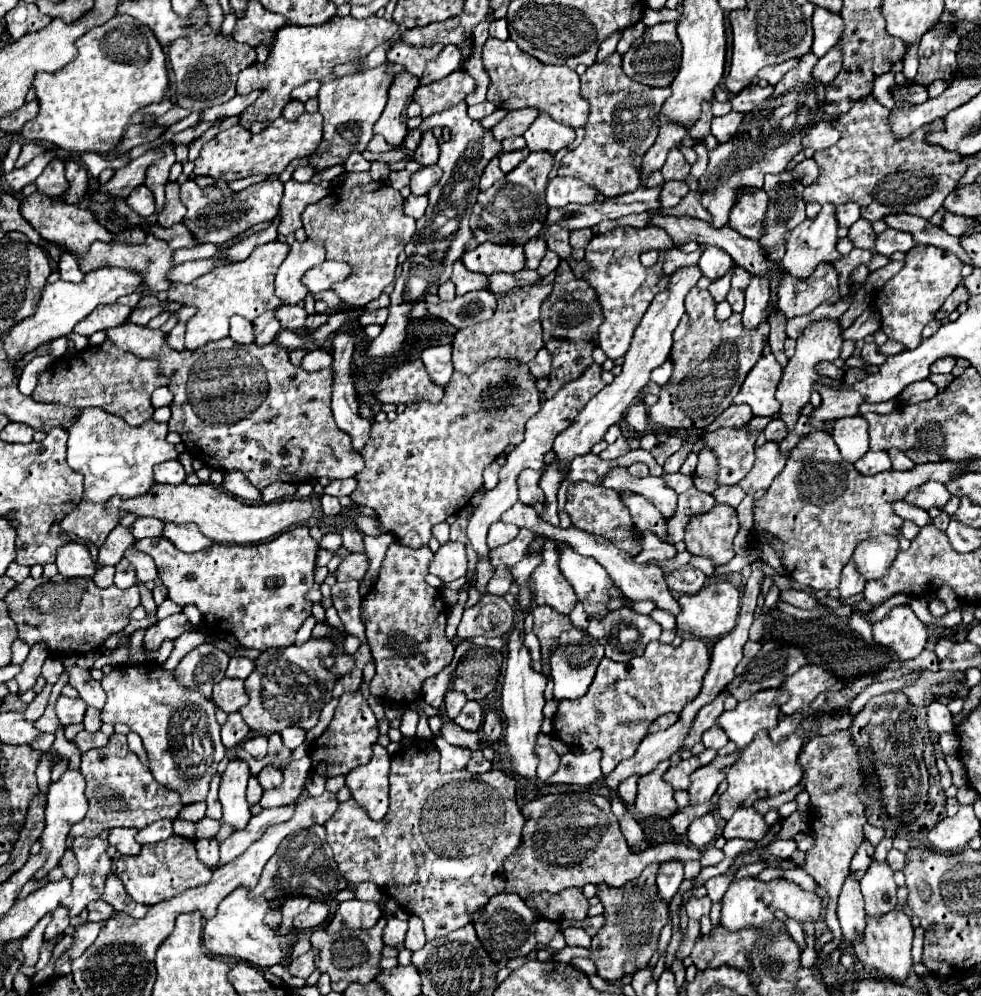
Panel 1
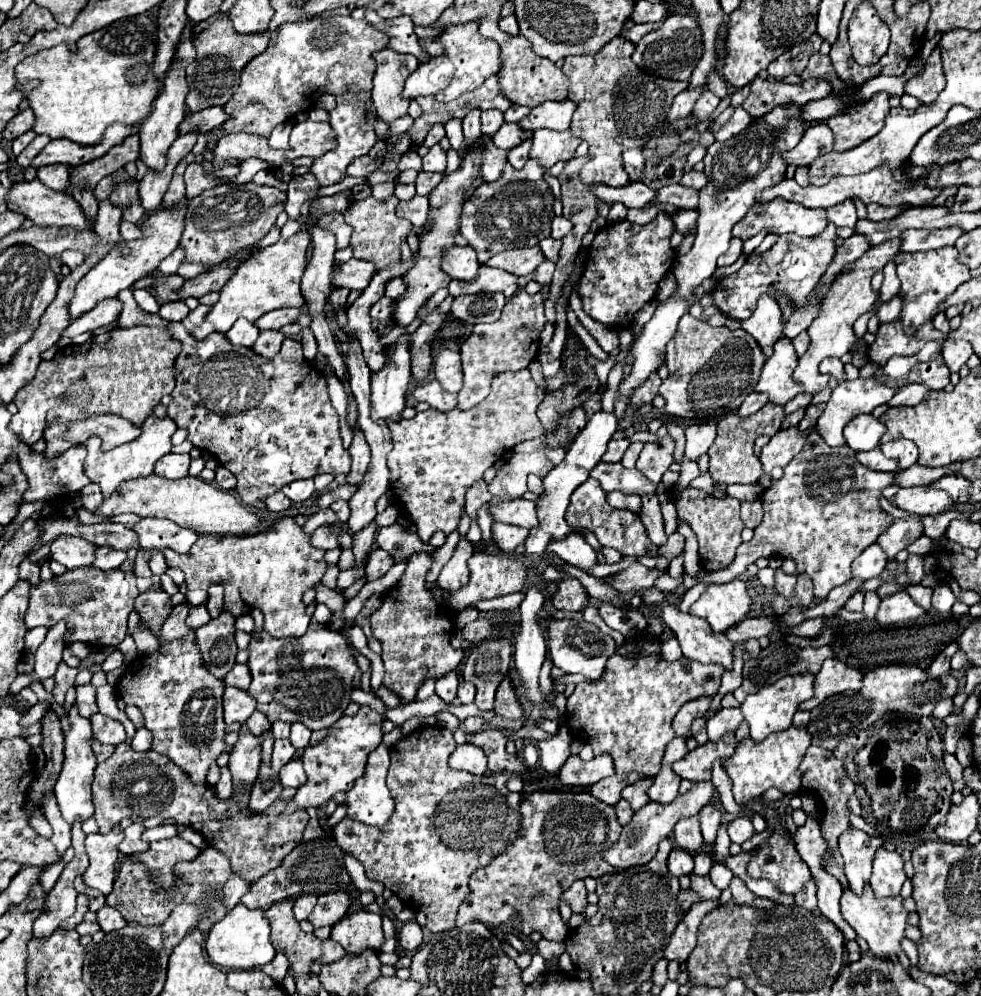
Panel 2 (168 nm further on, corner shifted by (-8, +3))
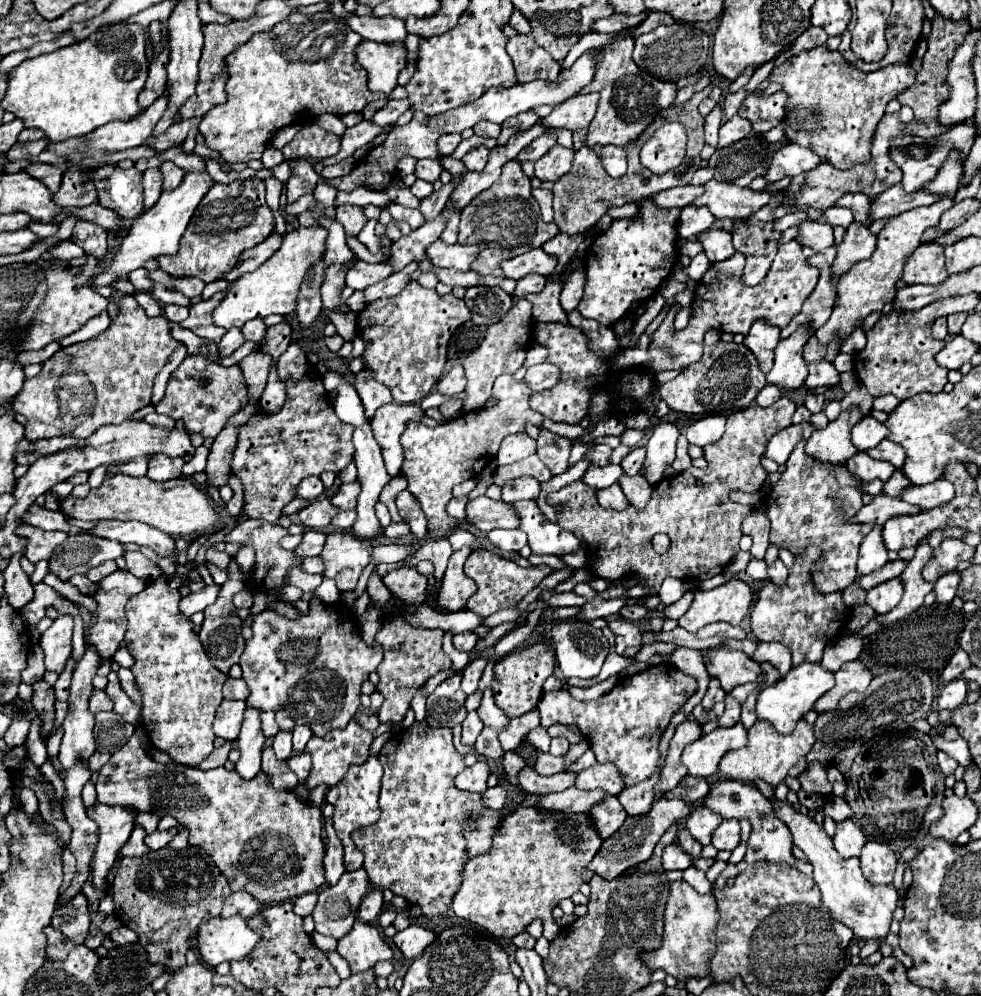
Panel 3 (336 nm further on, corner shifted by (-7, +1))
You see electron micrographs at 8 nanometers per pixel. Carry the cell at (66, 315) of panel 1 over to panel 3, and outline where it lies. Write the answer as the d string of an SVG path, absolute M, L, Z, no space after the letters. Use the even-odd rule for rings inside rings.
M195 171L195 173L187 173L183 183L177 189L163 191L159 197L159 203L155 203L155 207L143 211L143 215L139 215L139 219L133 219L131 229L129 229L127 237L121 241L119 251L115 253L113 261L107 265L107 269L103 273L93 277L93 283L89 287L93 291L99 291L101 287L113 287L115 279L127 277L131 271L145 267L145 263L149 259L157 259L161 255L173 255L179 249L179 239L183 237L195 207L199 205L205 191L211 189L213 183L215 181L207 175L207 171Z

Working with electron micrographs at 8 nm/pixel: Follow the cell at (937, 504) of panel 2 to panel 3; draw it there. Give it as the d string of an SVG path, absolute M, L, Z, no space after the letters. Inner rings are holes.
M879 495L875 497L869 505L865 505L857 515L855 515L855 523L875 523L875 525L883 525L887 519L897 517L897 515L917 515L921 511L921 507L909 505L899 497L889 497L889 495ZM891 511L891 513L889 513ZM895 511L895 513L893 513ZM897 511L909 511L909 513L897 513Z

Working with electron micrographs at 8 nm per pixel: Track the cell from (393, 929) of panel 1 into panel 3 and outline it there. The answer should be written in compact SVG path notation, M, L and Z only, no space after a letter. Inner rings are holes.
M409 925L407 929L399 931L395 937L393 937L393 943L401 949L401 953L407 957L407 959L415 959L419 957L425 947L435 939L435 933L429 931L429 929L423 929L419 925Z

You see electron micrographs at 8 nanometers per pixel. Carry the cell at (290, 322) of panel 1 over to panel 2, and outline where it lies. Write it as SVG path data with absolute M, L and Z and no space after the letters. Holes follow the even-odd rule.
M280 309L280 311L272 311L272 313L266 313L264 317L258 317L254 321L254 325L264 331L264 329L280 329L288 323L294 323L296 317L300 315L300 309Z

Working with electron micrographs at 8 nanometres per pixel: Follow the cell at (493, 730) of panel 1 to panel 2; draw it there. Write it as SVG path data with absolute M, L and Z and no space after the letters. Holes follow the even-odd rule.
M504 677L504 681L500 681L500 685L498 685L494 711L496 711L496 715L510 717L510 719L520 719L524 715L524 707L520 705L520 701L516 697L516 689L514 689L510 677Z

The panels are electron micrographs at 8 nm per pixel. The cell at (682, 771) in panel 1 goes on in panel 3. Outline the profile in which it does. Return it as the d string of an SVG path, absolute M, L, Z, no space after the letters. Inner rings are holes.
M741 723L727 729L717 727L709 735L687 745L681 755L681 763L687 767L689 775L705 779L717 773L719 759L725 753L741 749L745 745L747 745L747 731Z

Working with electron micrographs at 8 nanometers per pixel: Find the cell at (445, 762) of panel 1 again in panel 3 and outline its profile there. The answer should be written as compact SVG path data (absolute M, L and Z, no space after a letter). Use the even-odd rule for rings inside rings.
M479 759L475 765L465 767L457 777L455 785L463 791L471 793L483 793L487 789L487 777L489 777L489 765L485 759Z

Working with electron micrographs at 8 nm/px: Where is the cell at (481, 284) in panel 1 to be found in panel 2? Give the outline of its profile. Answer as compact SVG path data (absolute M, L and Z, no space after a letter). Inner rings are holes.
M454 245L452 249L448 249L448 253L444 253L442 269L452 279L474 281L474 277L478 273L478 267L480 267L480 263L478 263L476 251L472 247L458 247L458 245Z

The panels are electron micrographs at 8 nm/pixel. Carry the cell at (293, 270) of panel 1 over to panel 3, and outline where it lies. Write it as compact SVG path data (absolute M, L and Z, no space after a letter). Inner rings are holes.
M339 205L335 207L337 215L335 221L339 221L345 227L345 233L349 237L357 237L363 229L363 225L367 223L367 217L363 215L363 209L357 205Z

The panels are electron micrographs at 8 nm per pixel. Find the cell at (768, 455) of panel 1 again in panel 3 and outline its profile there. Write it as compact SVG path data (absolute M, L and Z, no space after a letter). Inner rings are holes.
M789 425L783 431L775 433L765 449L765 457L773 459L775 463L783 465L787 461L787 457L791 455L791 451L795 449L795 445L799 443L799 439L803 439L803 427L801 425Z

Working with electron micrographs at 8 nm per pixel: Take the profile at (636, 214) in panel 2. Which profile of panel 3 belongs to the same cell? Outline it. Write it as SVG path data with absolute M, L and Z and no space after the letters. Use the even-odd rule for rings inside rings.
M628 203L621 207L611 207L608 214L613 219L627 218L632 219L634 215L637 215L639 211L639 206L637 203Z

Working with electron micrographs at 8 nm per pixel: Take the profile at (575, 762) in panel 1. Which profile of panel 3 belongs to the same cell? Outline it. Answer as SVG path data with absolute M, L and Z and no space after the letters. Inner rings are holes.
M597 763L589 769L577 773L575 787L579 789L605 789L611 795L619 795L623 791L623 779L611 763Z

